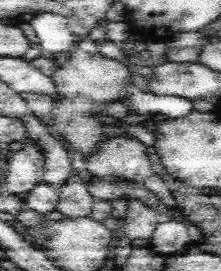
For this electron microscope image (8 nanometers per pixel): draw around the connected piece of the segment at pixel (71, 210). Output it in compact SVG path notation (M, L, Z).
M71 169L67 182L59 189L59 200L56 211L68 217L88 217L93 208L94 197L90 194L86 182L76 169Z

